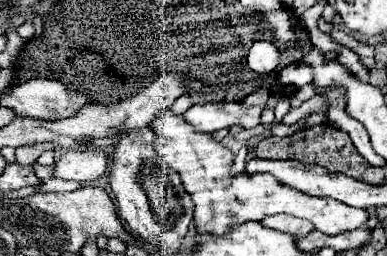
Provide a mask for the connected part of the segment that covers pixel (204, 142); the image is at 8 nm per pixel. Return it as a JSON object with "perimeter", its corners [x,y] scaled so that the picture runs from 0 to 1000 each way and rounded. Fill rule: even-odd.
{"perimeter":[[[419,426],[398,473],[398,566],[413,605],[413,621],[450,652],[450,668],[465,684],[475,738],[501,777],[501,871],[506,910],[527,918],[563,918],[574,926],[594,895],[636,871],[636,863],[677,863],[682,848],[713,840],[713,832],[744,832],[760,848],[780,848],[811,871],[811,887],[832,910],[868,918],[884,902],[904,902],[920,887],[935,887],[951,871],[951,824],[920,816],[894,793],[873,793],[868,777],[832,777],[806,770],[796,754],[765,746],[755,730],[739,730],[718,715],[708,684],[646,684],[636,668],[605,676],[605,605],[589,574],[574,559],[558,559],[543,520],[506,512],[491,480],[475,473],[470,449],[455,449],[444,426]]]}

